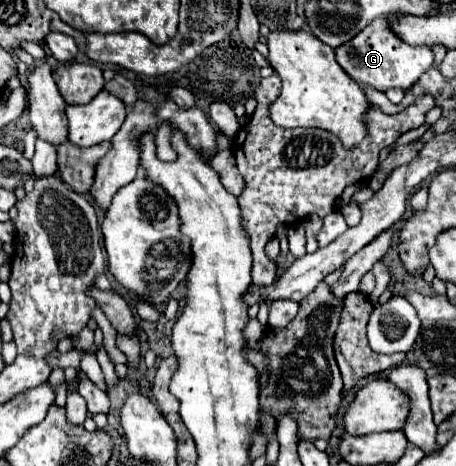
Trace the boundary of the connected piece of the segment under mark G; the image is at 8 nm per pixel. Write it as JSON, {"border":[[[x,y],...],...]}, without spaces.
{"border":[[[388,16],[376,18],[362,32],[358,32],[350,42],[336,48],[336,60],[344,68],[344,72],[362,86],[376,88],[386,92],[390,88],[400,88],[404,92],[410,90],[418,82],[418,78],[434,64],[434,54],[426,46],[408,46],[388,28]]]}

